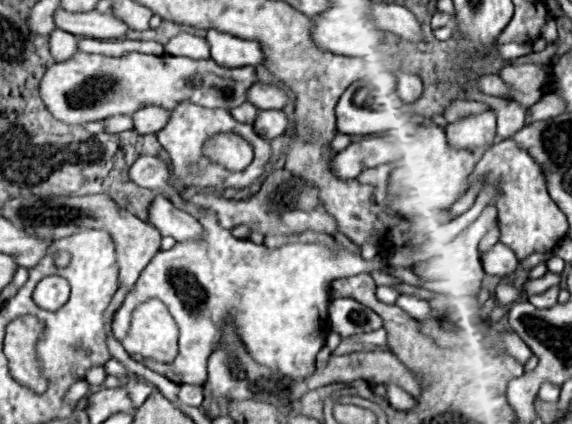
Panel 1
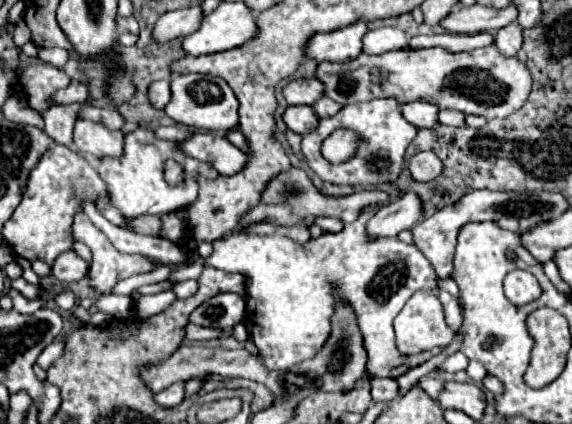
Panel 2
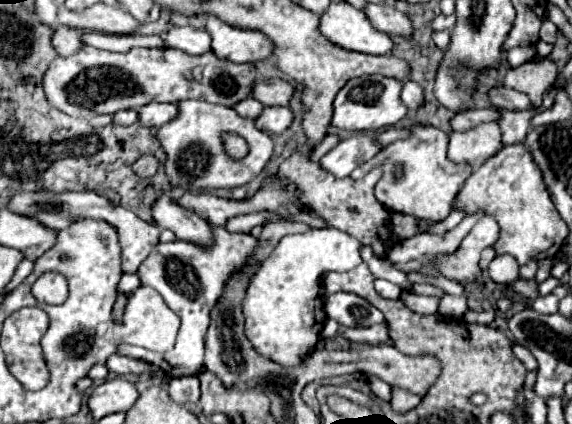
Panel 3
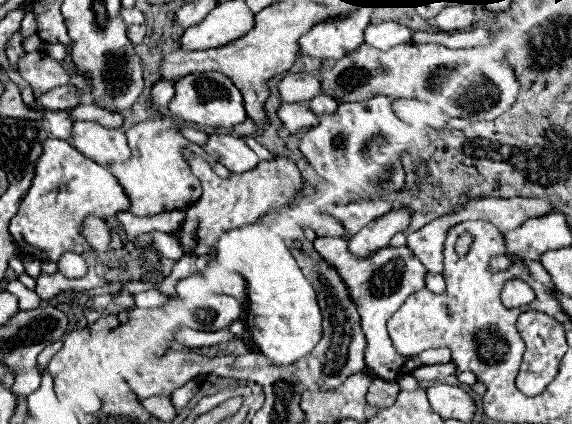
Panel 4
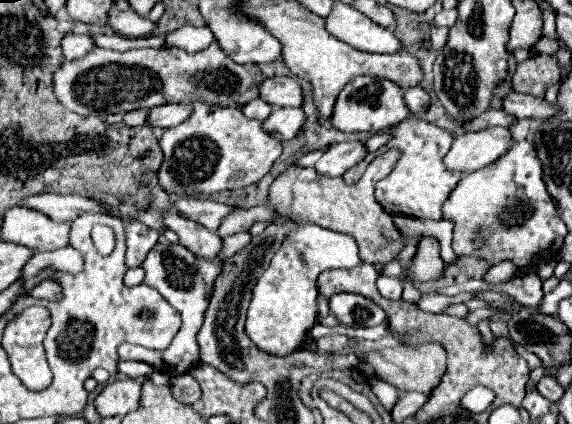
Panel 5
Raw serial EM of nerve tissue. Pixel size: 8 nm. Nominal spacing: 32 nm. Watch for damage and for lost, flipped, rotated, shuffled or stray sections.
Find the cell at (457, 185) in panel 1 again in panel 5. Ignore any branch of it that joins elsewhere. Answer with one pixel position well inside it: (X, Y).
(419, 187)

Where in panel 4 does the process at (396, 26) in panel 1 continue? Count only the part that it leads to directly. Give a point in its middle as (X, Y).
(192, 13)

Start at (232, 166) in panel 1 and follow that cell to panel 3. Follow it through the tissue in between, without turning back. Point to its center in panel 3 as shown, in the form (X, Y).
(236, 147)

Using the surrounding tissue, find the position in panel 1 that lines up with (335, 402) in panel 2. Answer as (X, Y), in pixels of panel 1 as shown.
(238, 408)

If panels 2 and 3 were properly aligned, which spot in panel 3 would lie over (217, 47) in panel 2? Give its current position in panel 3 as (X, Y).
(354, 47)

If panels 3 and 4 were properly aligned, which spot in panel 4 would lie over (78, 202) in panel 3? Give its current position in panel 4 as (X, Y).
(488, 206)

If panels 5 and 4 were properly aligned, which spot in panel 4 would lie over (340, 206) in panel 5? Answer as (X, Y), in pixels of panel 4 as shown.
(236, 202)

